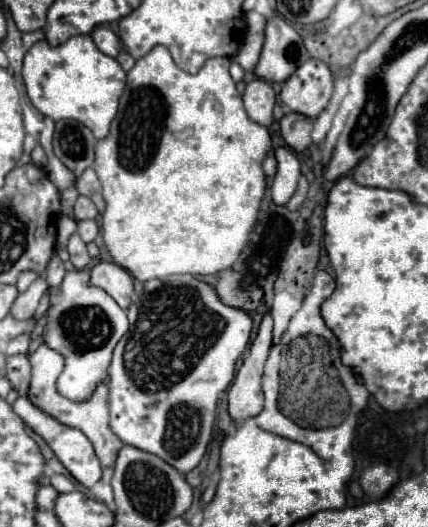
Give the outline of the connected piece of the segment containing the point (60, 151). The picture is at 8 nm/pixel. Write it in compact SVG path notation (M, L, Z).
M65 119L55 123L53 151L77 177L93 165L95 143L93 133L79 121Z

